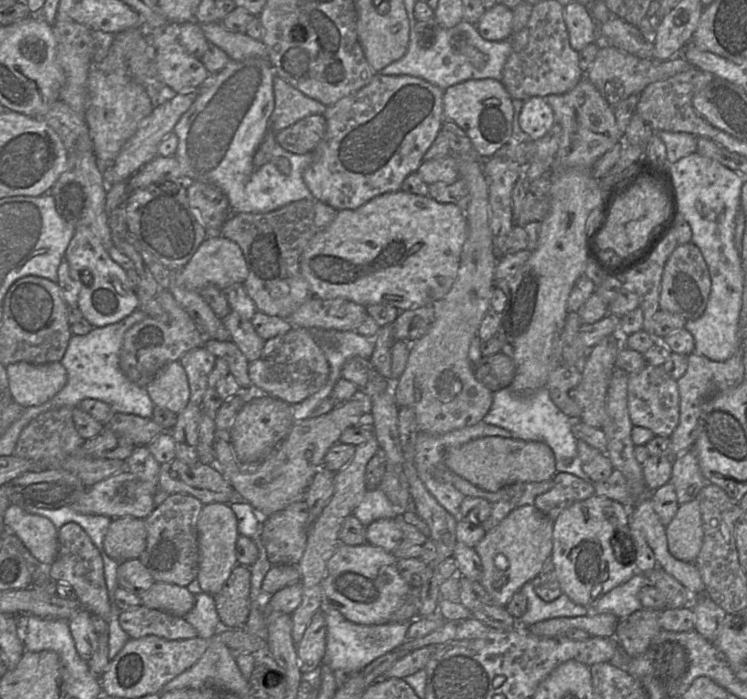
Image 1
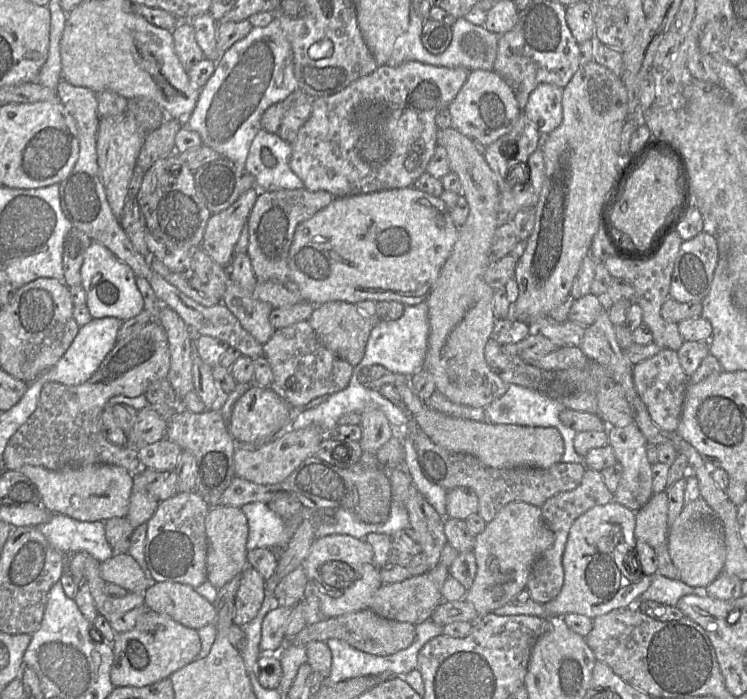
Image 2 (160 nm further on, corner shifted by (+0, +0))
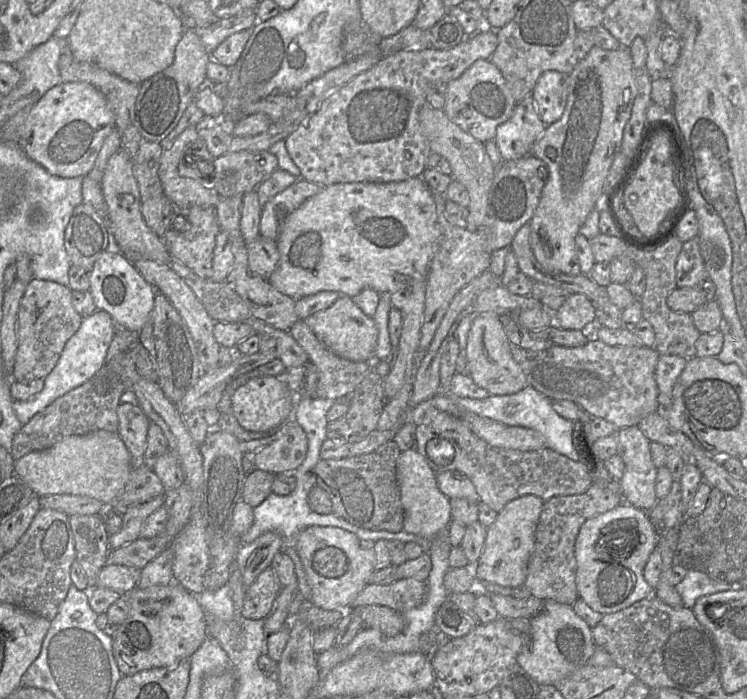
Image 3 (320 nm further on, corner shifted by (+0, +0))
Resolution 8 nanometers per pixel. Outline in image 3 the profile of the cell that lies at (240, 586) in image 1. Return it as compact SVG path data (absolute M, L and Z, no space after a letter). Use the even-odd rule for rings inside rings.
M271 567L261 572L246 589L241 617L248 620L264 619L269 614L280 589L281 585Z

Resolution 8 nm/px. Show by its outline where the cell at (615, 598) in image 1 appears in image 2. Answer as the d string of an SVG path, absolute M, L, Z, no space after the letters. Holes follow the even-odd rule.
M658 573L652 575L649 588L640 596L638 601L655 601L669 606L676 606L677 602L686 595L705 595L705 589L697 589L672 580Z

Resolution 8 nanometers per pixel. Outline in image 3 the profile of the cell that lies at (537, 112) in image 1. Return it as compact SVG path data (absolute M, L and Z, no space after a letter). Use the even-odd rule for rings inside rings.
M548 70L539 77L534 86L532 96L545 125L558 121L564 113L568 97L568 78L569 75Z

